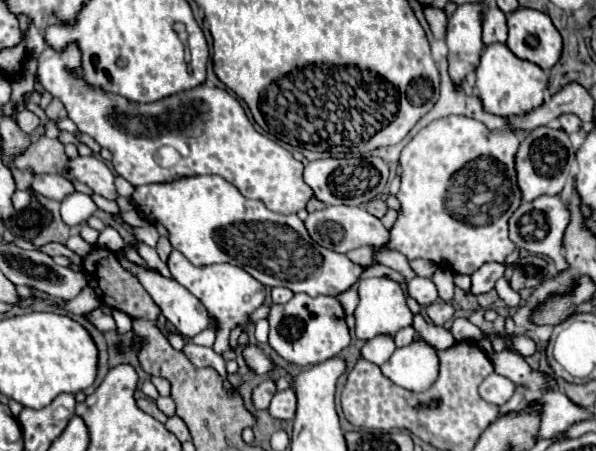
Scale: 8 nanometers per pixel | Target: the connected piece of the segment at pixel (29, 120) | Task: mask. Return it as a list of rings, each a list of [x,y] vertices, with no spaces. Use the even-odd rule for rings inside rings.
[[[28,109],[20,111],[20,113],[18,113],[18,117],[16,117],[16,121],[18,121],[20,129],[28,134],[31,134],[38,125],[41,124],[40,119],[34,115],[34,113],[30,113]]]

